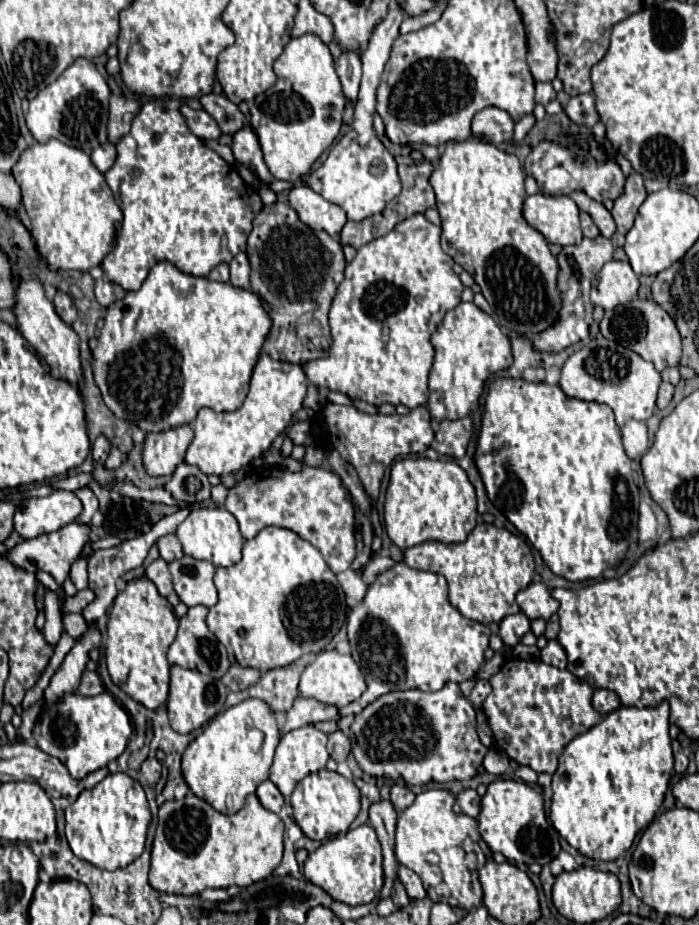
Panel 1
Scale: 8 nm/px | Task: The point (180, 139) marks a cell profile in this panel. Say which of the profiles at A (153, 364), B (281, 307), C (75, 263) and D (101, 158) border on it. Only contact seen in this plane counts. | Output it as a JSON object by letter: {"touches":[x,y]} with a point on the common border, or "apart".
{"A":{"touches":[170,263]},"B":{"touches":[252,228]},"C":{"touches":[120,211]},"D":{"touches":[114,162]}}

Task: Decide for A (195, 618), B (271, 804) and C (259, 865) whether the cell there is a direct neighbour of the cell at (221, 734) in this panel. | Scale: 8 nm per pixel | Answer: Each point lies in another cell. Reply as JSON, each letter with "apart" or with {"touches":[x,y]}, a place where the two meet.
{"A":"apart","B":{"touches":[260,783]},"C":{"touches":[216,809]}}

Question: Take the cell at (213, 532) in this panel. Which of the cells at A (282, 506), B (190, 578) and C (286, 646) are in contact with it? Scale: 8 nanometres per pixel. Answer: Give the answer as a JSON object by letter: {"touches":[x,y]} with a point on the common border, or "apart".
{"A":{"touches":[236,521]},"B":{"touches":[199,559]},"C":{"touches":[237,561]}}

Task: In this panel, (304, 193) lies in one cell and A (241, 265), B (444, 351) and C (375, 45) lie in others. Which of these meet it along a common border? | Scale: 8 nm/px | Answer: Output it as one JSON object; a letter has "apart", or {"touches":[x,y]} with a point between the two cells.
{"A":"apart","B":"apart","C":{"touches":[327,199]}}

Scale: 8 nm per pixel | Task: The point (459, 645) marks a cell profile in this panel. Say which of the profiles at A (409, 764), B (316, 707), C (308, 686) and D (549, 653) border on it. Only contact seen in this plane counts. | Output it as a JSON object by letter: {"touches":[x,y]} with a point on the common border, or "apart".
{"A":{"touches":[411,689]},"B":"apart","C":{"touches":[362,673]},"D":"apart"}

